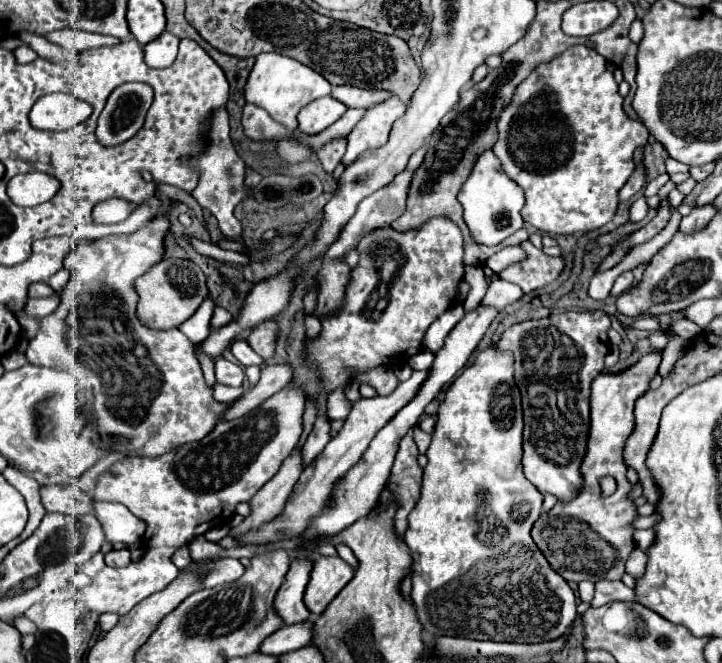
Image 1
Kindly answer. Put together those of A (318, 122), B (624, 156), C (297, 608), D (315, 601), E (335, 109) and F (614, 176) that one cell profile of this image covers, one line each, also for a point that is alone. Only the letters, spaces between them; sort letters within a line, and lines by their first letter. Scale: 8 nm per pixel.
A E
B F
C
D

